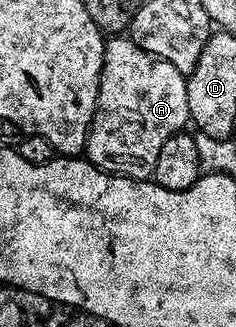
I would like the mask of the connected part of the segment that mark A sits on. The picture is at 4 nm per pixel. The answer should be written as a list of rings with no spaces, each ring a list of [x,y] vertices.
[[[110,36],[105,42],[97,110],[89,128],[84,156],[104,173],[152,178],[163,143],[190,124],[186,80],[186,74],[143,51],[128,36]]]

